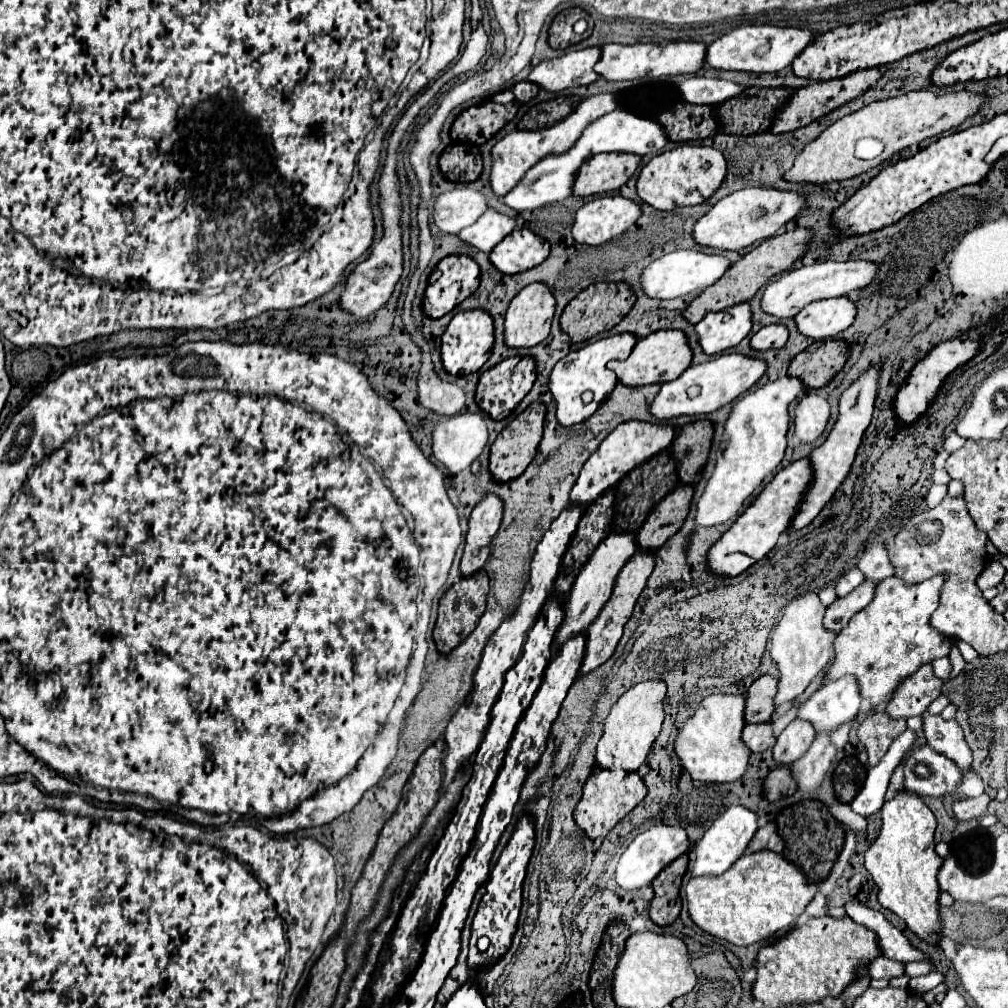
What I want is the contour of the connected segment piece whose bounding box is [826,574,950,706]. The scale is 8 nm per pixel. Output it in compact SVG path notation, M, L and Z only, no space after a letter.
M936 574L930 580L918 584L906 584L898 576L890 576L876 586L870 606L860 610L846 630L838 634L834 642L836 656L828 668L826 680L836 680L844 674L858 678L860 694L874 706L892 700L894 690L920 666L932 664L936 658L948 656L950 642L932 624L930 616L940 604L940 592L946 582L946 574Z

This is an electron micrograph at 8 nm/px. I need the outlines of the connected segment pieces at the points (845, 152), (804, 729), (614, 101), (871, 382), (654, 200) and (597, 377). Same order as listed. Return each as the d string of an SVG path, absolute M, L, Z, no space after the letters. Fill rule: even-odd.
M912 90L896 98L888 98L882 102L872 102L864 106L858 112L852 112L844 116L842 120L828 126L816 140L804 146L804 150L798 154L794 166L786 172L786 180L790 182L832 182L832 180L848 180L854 178L870 168L876 168L884 160L892 158L894 154L902 152L904 148L910 148L914 144L920 144L922 140L928 140L932 136L938 136L942 132L958 128L968 118L980 114L982 106L986 104L984 94L960 90L960 92L946 92L946 94L934 94L932 90ZM862 138L876 138L884 142L884 150L880 156L872 160L862 160L856 156L856 144Z
M792 720L784 732L778 736L778 742L774 746L774 760L778 760L778 764L792 764L796 762L800 756L804 756L804 752L810 748L812 740L816 738L816 730L812 726L812 722L806 720Z
M596 94L596 96L588 96L580 102L578 110L574 110L574 114L570 114L568 118L564 118L562 122L544 128L544 130L514 130L510 134L506 134L500 142L496 142L496 146L492 148L492 176L490 176L490 186L498 196L506 196L526 174L526 170L530 170L534 164L538 164L542 158L550 156L550 154L564 154L566 150L570 150L578 138L582 136L582 132L586 130L588 124L592 124L594 120L598 120L604 114L610 114L618 108L618 96L616 94Z
M872 366L866 374L862 374L840 398L840 416L830 432L830 436L826 438L826 442L822 446L818 446L812 454L812 466L814 466L814 482L810 486L810 490L806 492L806 502L802 502L802 510L798 510L798 518L794 518L794 530L800 530L804 526L808 526L818 512L832 500L834 492L840 488L840 484L846 480L846 476L850 474L852 462L856 458L856 450L862 444L864 432L870 426L872 420L872 412L874 412L874 400L876 400L876 386L878 386L878 366Z
M680 144L672 150L654 156L642 168L636 188L638 196L646 204L658 210L674 210L680 206L696 206L706 202L724 184L726 174L728 174L728 162L720 150L710 146Z
M628 332L608 336L608 338L600 338L596 342L588 342L580 350L572 350L568 356L564 356L554 366L554 370L550 374L550 394L552 394L552 398L554 398L556 406L558 406L556 408L556 418L558 418L558 422L562 426L578 424L578 422L590 418L598 410L600 402L604 402L610 396L610 392L614 390L614 386L618 384L618 378L608 368L608 362L610 360L624 362L630 356L630 352L634 350L636 342L638 342L638 336L628 334ZM586 390L590 390L594 394L594 400L590 404L582 402L582 392L586 392Z

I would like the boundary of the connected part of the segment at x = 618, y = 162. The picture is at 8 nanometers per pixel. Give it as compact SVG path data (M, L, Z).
M622 152L596 154L578 172L574 196L590 196L618 190L632 178L640 162L642 156L638 154L622 154Z

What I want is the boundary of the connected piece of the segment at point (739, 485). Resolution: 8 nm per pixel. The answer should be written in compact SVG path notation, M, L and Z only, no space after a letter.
M784 376L776 382L768 382L766 386L744 394L744 398L736 400L730 418L726 422L728 448L718 458L714 474L710 476L702 498L698 500L696 522L700 526L718 526L728 518L736 516L746 498L750 498L764 478L772 476L784 458L788 446L788 430L790 430L790 414L788 406L796 400L796 396L804 390L804 382L800 378Z

